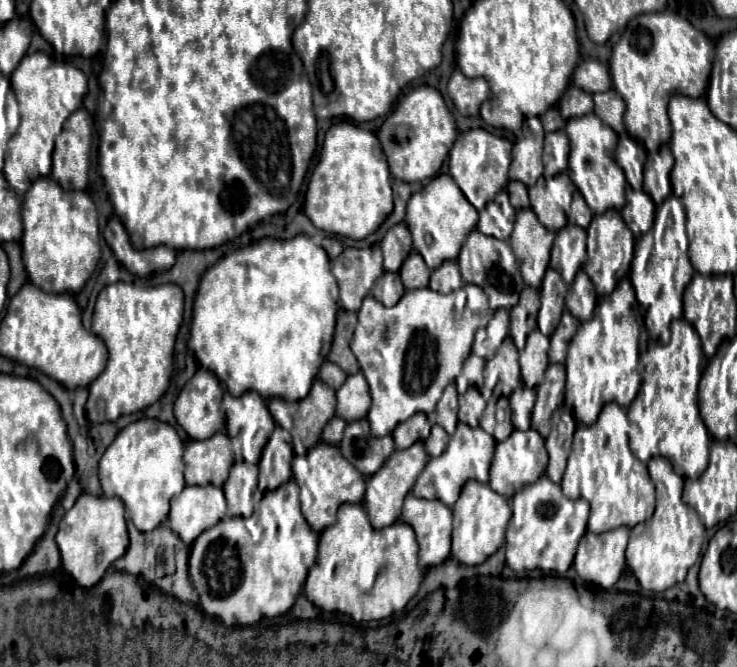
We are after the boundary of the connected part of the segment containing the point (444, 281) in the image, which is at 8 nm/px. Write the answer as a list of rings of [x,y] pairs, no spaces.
[[[447,260],[445,264],[441,264],[441,268],[433,270],[429,286],[433,290],[437,290],[437,292],[443,292],[443,294],[449,294],[449,292],[461,288],[463,286],[463,280],[461,280],[457,262],[455,260]]]

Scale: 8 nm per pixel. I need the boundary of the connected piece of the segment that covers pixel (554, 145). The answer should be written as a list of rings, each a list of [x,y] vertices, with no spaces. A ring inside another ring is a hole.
[[[563,130],[557,132],[549,132],[545,136],[545,152],[543,152],[543,164],[545,164],[545,172],[543,176],[555,176],[559,172],[567,172],[569,164],[569,138],[565,136]]]

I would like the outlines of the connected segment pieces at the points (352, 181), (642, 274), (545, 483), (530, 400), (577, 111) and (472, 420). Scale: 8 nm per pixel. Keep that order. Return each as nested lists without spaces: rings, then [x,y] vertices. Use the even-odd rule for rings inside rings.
[[[351,122],[331,126],[325,134],[319,164],[307,184],[305,214],[309,220],[325,232],[363,240],[373,234],[391,212],[391,172],[377,136]]]
[[[652,226],[647,234],[637,240],[635,258],[633,258],[633,264],[631,264],[630,280],[637,301],[643,308],[647,308],[645,325],[650,337],[655,338],[653,332],[661,332],[659,333],[661,344],[669,342],[671,320],[681,318],[681,312],[683,312],[681,298],[683,298],[683,292],[685,292],[687,284],[691,282],[691,278],[693,278],[693,268],[691,268],[689,256],[687,256],[687,234],[685,234],[683,228],[679,228],[677,234],[671,234],[669,240],[667,238],[665,240],[655,240]],[[647,314],[651,314],[649,318],[655,324],[655,326],[651,326],[653,332],[649,330]]]
[[[545,474],[521,488],[511,498],[512,516],[507,526],[507,564],[515,570],[545,570],[563,576],[575,556],[577,544],[587,528],[589,504],[587,500],[569,500],[563,496],[561,486],[551,482]]]
[[[519,386],[511,396],[511,420],[514,429],[529,430],[531,428],[531,412],[535,406],[536,393],[533,388]]]
[[[569,86],[565,96],[559,102],[559,112],[565,120],[575,118],[575,116],[585,116],[593,112],[593,94],[577,88],[577,86]]]
[[[469,388],[459,398],[459,420],[469,424],[471,428],[479,426],[479,418],[485,410],[485,398],[479,394],[477,388]]]

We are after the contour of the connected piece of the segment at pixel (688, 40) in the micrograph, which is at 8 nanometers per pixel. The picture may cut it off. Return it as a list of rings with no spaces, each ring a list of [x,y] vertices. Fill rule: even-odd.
[[[669,11],[635,16],[619,42],[613,46],[609,70],[613,88],[627,104],[627,132],[641,142],[649,154],[657,154],[671,138],[667,102],[673,94],[701,98],[709,88],[715,46],[683,16]],[[709,68],[709,70],[707,70]]]

